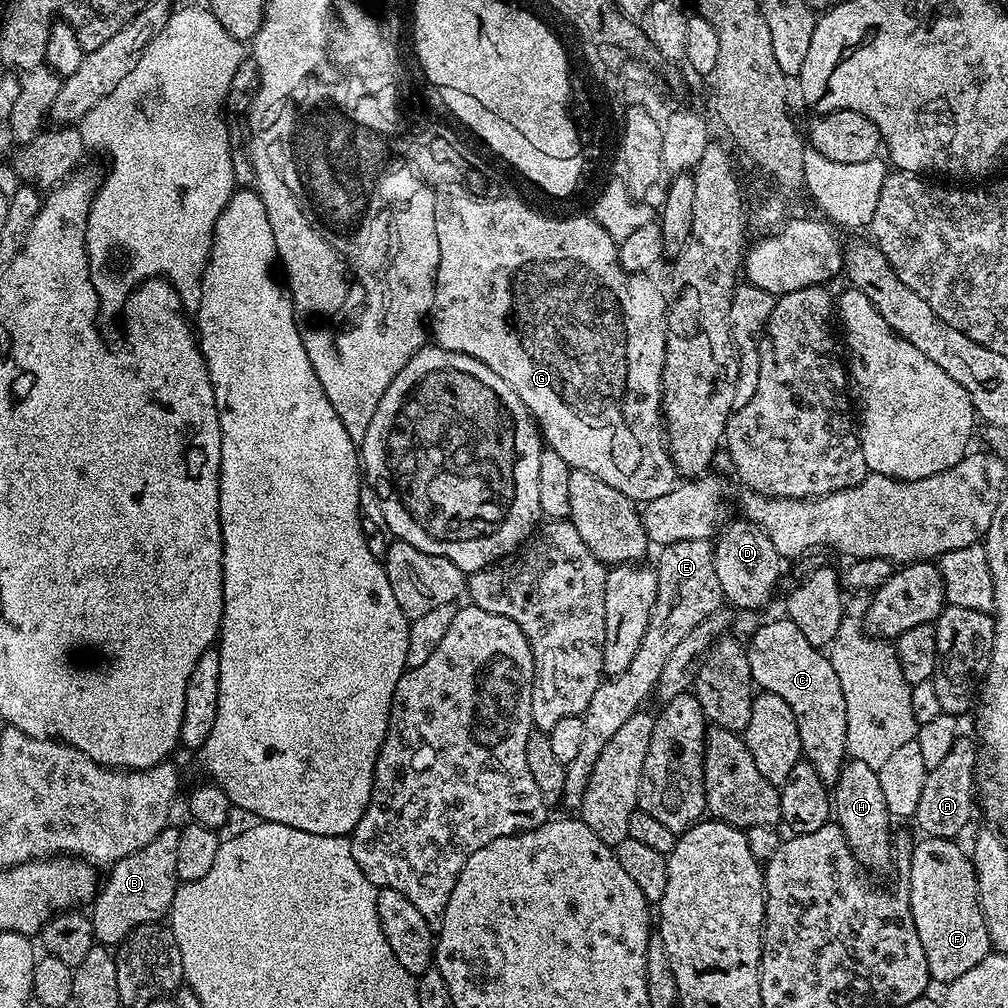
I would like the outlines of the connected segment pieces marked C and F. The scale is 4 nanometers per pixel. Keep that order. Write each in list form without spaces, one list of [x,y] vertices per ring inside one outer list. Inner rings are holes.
[[[787,618],[772,620],[764,624],[752,636],[752,641],[747,641],[748,665],[752,675],[753,685],[757,689],[778,694],[794,710],[794,722],[798,722],[798,738],[802,742],[802,756],[822,778],[822,782],[835,786],[842,774],[844,765],[849,759],[846,746],[846,698],[842,698],[842,685],[838,683],[838,674],[834,674],[831,659],[821,649],[815,648],[806,642],[802,630],[794,626],[794,622]]]
[[[920,838],[912,844],[912,857],[906,873],[914,930],[918,930],[918,942],[922,942],[922,950],[926,950],[929,977],[935,983],[937,980],[940,986],[951,984],[954,978],[962,978],[966,970],[978,966],[978,962],[992,951],[990,934],[986,934],[986,922],[978,902],[972,857],[958,845],[956,840],[946,838]]]

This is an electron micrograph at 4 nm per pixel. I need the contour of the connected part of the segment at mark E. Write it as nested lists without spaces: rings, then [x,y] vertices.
[[[683,540],[659,549],[660,561],[654,564],[658,594],[654,610],[650,610],[650,622],[646,622],[646,634],[642,634],[642,646],[638,646],[628,668],[617,676],[601,680],[598,690],[594,690],[594,698],[590,698],[590,706],[586,706],[582,747],[578,749],[574,762],[566,765],[563,807],[579,809],[594,762],[598,762],[598,754],[602,754],[602,746],[614,738],[614,733],[624,725],[626,718],[645,707],[644,699],[653,695],[658,678],[662,678],[662,666],[666,666],[666,658],[674,646],[678,646],[678,642],[682,642],[682,638],[686,638],[702,618],[721,608],[720,583],[714,570],[712,549],[713,545],[706,540]]]

